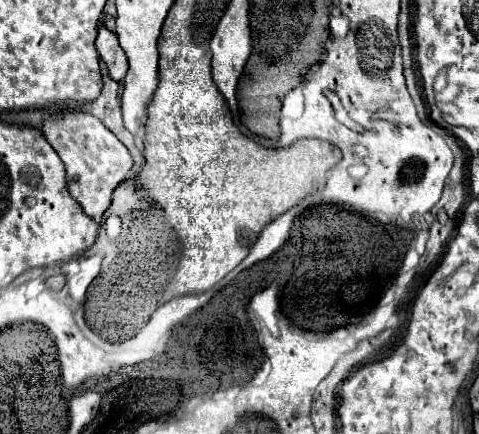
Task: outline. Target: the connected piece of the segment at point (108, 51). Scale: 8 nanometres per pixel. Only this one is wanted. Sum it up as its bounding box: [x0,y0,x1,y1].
[96,25,128,81]

